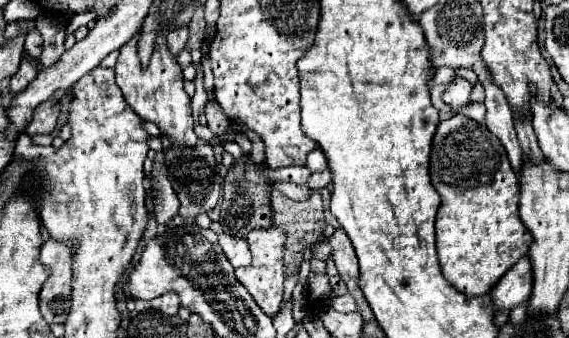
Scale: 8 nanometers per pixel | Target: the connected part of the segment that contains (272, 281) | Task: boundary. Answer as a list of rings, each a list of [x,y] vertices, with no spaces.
[[[272,226],[272,228],[254,228],[248,236],[252,262],[248,266],[236,268],[236,276],[242,282],[242,286],[252,294],[252,298],[258,302],[258,306],[268,314],[274,316],[280,310],[282,294],[284,294],[284,244],[286,244],[286,230]]]

